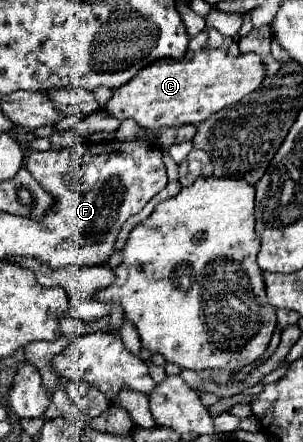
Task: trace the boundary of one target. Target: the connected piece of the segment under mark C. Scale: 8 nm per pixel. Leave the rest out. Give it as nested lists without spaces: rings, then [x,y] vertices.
[[[205,27],[197,37],[193,37],[187,55],[181,61],[163,59],[163,61],[155,61],[153,65],[147,65],[129,83],[113,91],[113,97],[105,105],[105,111],[117,119],[133,119],[145,129],[181,127],[187,123],[199,125],[209,115],[229,107],[231,103],[241,101],[245,95],[255,91],[263,79],[265,79],[265,63],[261,57],[257,57],[257,53],[241,53],[233,37],[225,37],[217,29]]]

